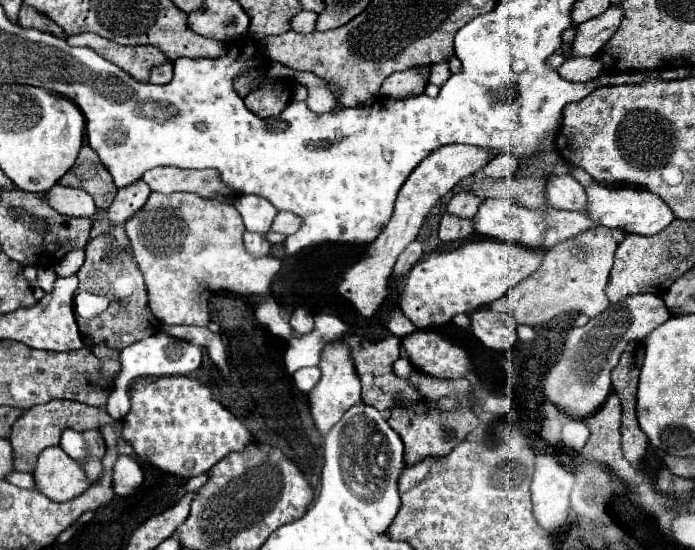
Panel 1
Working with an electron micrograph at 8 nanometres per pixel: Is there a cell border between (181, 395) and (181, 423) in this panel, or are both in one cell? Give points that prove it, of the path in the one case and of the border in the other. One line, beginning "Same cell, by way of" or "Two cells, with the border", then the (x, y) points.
Same cell, by way of (177, 409)

